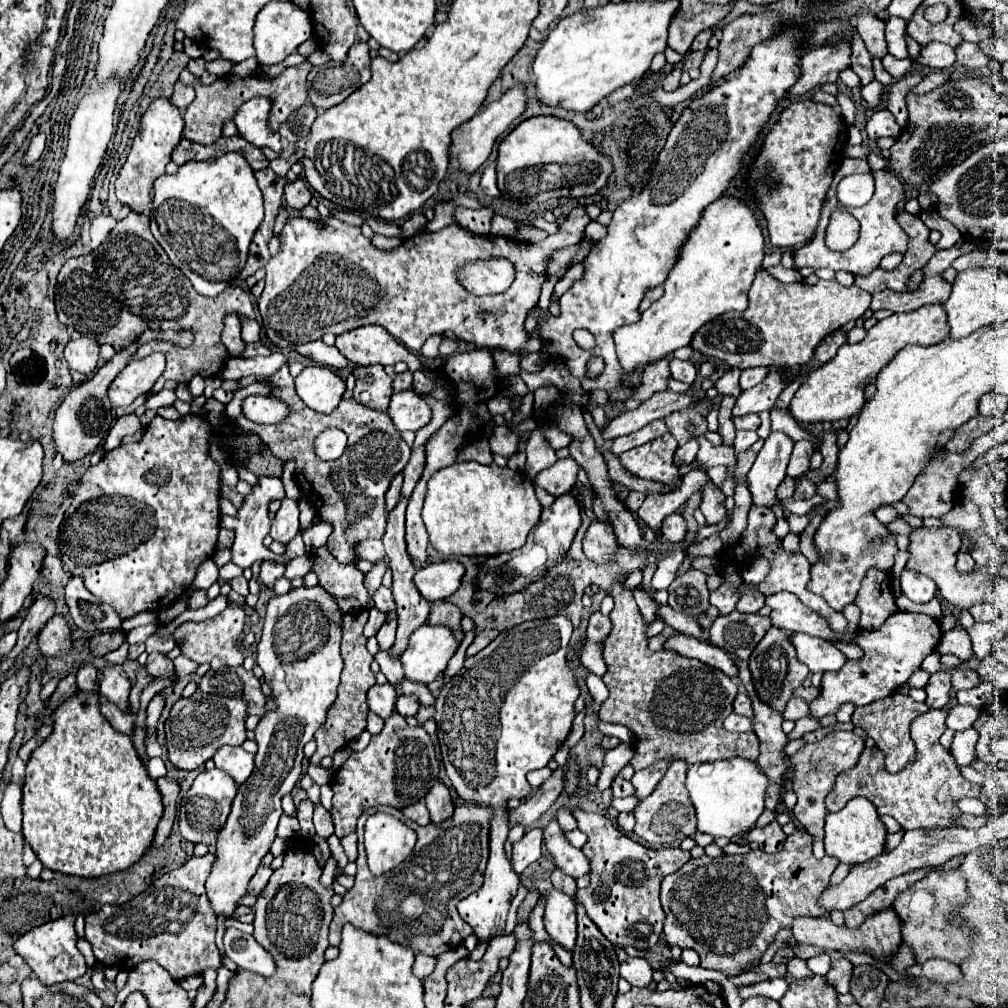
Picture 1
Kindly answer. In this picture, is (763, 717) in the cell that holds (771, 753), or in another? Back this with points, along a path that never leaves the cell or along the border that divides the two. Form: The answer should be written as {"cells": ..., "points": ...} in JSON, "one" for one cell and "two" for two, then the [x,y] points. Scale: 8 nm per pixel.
{"cells":"one","points":[[776,744]]}

